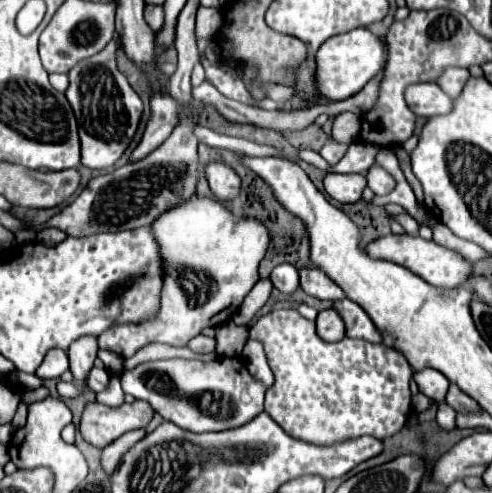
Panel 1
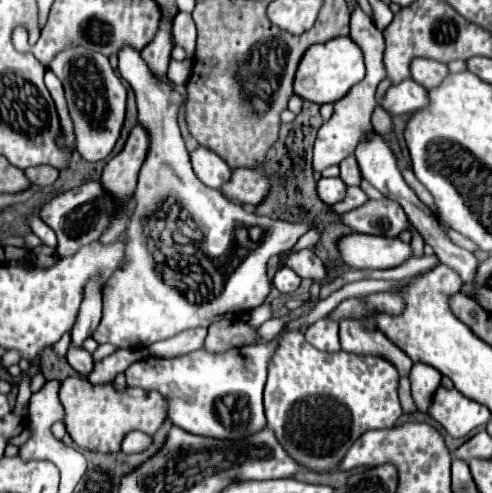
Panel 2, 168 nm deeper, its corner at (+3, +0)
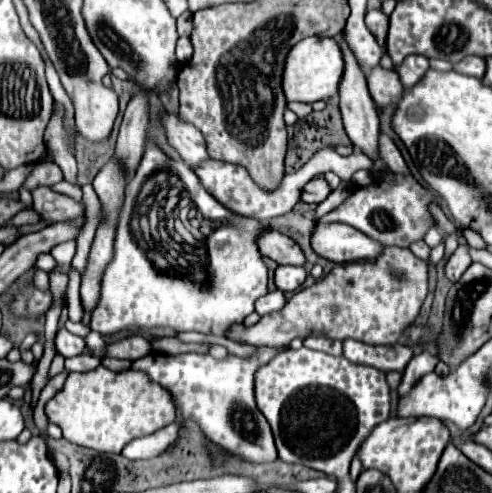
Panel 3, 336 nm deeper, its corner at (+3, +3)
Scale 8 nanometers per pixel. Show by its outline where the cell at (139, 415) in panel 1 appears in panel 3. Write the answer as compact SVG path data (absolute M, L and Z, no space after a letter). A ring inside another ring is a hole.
M102 364L90 372L70 372L62 390L46 402L46 414L50 422L62 428L68 442L112 454L120 454L130 440L152 434L176 420L176 408L166 388L154 384L144 372L112 372Z

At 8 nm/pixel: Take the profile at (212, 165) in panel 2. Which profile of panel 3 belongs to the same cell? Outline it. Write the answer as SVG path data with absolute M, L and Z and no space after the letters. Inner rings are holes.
M176 114L164 116L164 128L166 128L168 142L180 152L182 160L190 168L196 168L200 162L210 160L204 136L198 128L194 128L192 124L184 124L182 120L178 120Z

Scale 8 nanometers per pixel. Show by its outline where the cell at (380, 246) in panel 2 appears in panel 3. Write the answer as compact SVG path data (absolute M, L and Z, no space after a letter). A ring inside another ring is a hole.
M316 224L312 248L336 264L376 260L384 250L382 244L346 224Z

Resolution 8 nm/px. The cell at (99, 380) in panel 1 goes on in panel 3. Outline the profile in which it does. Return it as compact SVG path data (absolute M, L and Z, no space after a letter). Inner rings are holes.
M62 328L62 330L56 334L56 350L58 350L64 358L80 356L80 354L84 352L84 348L86 348L84 340L78 338L78 336L74 336L74 334L70 334L68 330Z

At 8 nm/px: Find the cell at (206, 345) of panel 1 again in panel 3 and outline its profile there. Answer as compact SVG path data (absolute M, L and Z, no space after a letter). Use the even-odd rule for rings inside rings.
M384 248L382 256L376 262L340 264L310 288L296 292L280 312L266 314L260 318L258 324L248 328L244 324L232 324L224 336L228 340L252 346L288 346L294 338L298 336L306 338L310 334L328 336L336 340L354 338L366 344L394 344L402 338L404 328L416 320L426 294L428 294L428 264L424 260L418 260L410 252L410 248Z

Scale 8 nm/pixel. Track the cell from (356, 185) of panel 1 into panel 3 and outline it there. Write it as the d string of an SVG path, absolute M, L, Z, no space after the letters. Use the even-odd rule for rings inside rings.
M314 178L314 180L310 180L310 182L304 186L300 198L302 198L304 202L310 202L310 204L320 204L322 200L328 198L330 192L332 192L332 188L330 188L330 184L328 184L324 178Z

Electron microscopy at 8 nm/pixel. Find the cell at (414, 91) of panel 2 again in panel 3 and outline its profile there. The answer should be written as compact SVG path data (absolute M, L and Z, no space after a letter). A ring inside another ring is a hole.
M376 66L368 74L368 88L370 88L374 102L380 108L396 104L402 98L402 94L406 92L404 84L400 82L400 76L394 70L384 70L382 66Z

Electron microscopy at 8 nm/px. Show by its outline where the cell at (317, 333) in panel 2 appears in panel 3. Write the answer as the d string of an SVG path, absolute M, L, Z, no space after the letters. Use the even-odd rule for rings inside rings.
M308 336L304 340L304 346L312 348L312 350L326 352L326 354L332 354L332 356L340 356L342 354L342 342L326 338L326 336Z

